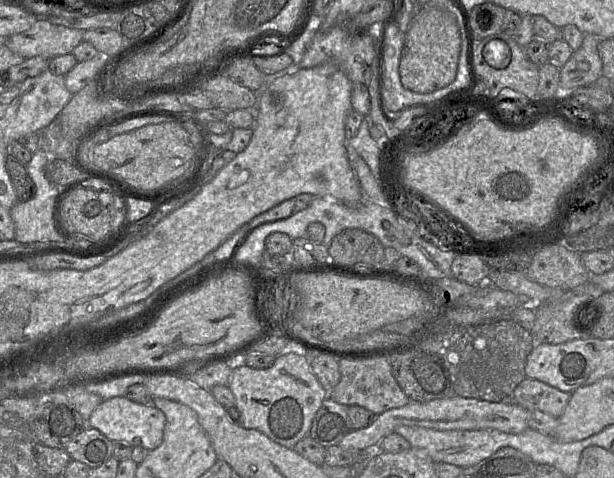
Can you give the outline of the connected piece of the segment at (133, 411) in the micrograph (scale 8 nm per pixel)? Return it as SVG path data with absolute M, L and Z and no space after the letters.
M118 396L102 402L92 412L87 425L99 430L111 441L127 442L134 446L142 446L147 450L157 448L162 440L166 417L164 413L150 404L135 403L124 396Z

